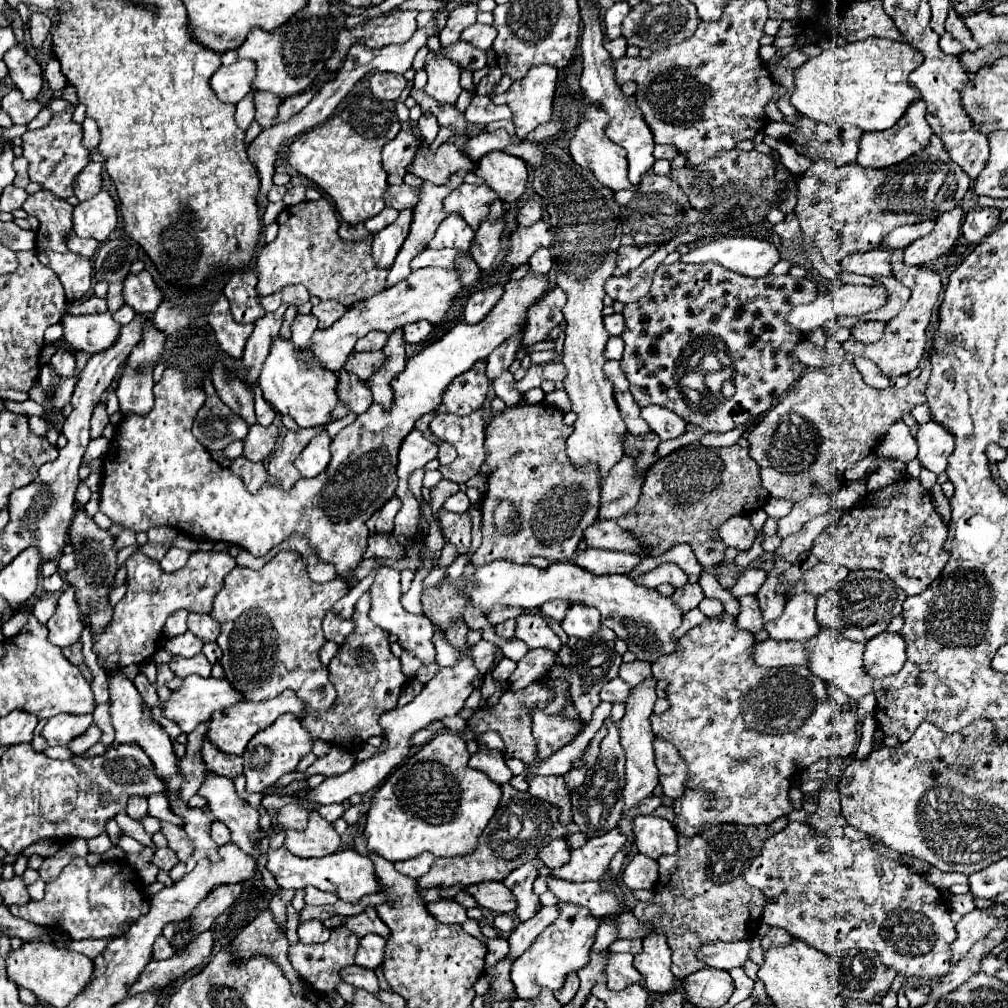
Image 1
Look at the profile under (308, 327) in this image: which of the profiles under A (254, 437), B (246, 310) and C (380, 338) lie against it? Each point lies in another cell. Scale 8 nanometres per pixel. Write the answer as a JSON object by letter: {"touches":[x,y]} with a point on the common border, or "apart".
{"A":"apart","B":"apart","C":"apart"}

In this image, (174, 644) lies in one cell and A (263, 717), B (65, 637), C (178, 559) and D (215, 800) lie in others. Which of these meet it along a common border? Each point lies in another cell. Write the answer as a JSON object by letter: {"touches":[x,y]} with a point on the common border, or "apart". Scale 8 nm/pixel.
{"A":"apart","B":"apart","C":"apart","D":"apart"}

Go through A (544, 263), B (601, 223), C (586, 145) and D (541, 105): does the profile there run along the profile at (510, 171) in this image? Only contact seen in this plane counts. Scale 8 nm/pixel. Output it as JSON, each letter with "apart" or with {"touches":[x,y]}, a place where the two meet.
{"A":"apart","B":{"touches":[510,154]},"C":"apart","D":"apart"}

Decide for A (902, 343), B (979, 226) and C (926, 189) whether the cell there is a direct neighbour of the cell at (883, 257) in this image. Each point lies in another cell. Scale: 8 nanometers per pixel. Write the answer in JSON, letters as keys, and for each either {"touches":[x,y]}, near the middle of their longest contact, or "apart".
{"A":{"touches":[890,263]},"B":"apart","C":{"touches":[858,251]}}

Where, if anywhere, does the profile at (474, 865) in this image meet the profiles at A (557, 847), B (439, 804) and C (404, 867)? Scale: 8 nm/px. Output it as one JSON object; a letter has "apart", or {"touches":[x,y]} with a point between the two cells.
{"A":{"touches":[546,845]},"B":{"touches":[480,833]},"C":{"touches":[428,870]}}

